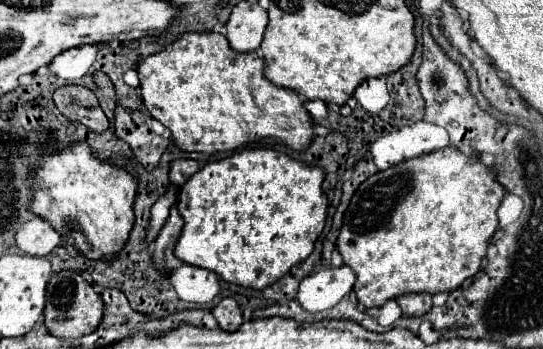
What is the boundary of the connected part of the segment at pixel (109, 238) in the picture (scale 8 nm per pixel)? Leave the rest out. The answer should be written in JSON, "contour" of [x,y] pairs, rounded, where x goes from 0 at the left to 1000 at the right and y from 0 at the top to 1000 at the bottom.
{"contour":[[[160,413],[83,453],[57,516],[57,539],[57,607],[87,630],[123,699],[145,711],[160,739],[204,739],[227,711],[245,653],[249,510],[201,464],[179,458]]]}

